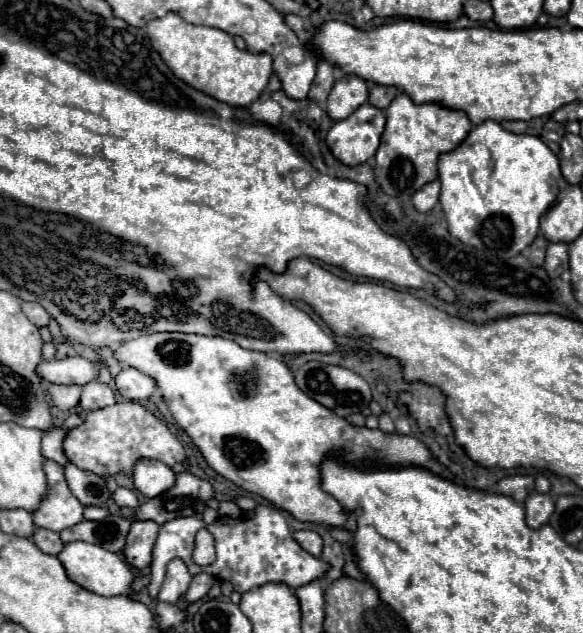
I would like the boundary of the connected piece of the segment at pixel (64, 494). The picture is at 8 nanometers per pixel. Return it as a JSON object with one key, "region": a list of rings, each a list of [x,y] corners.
{"region":[[[46,459],[44,473],[48,479],[48,491],[42,499],[42,505],[34,511],[36,527],[46,527],[60,533],[84,521],[84,505],[72,497],[64,479],[64,469],[58,463]]]}

